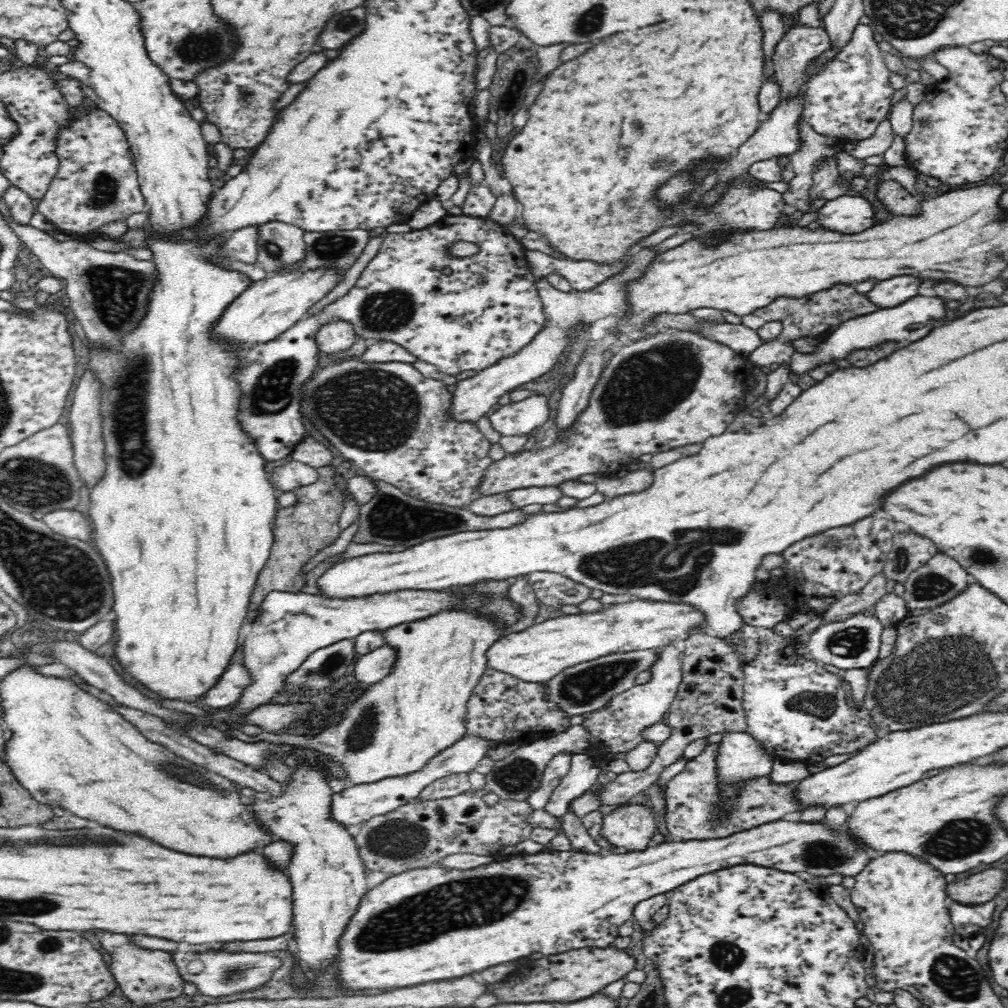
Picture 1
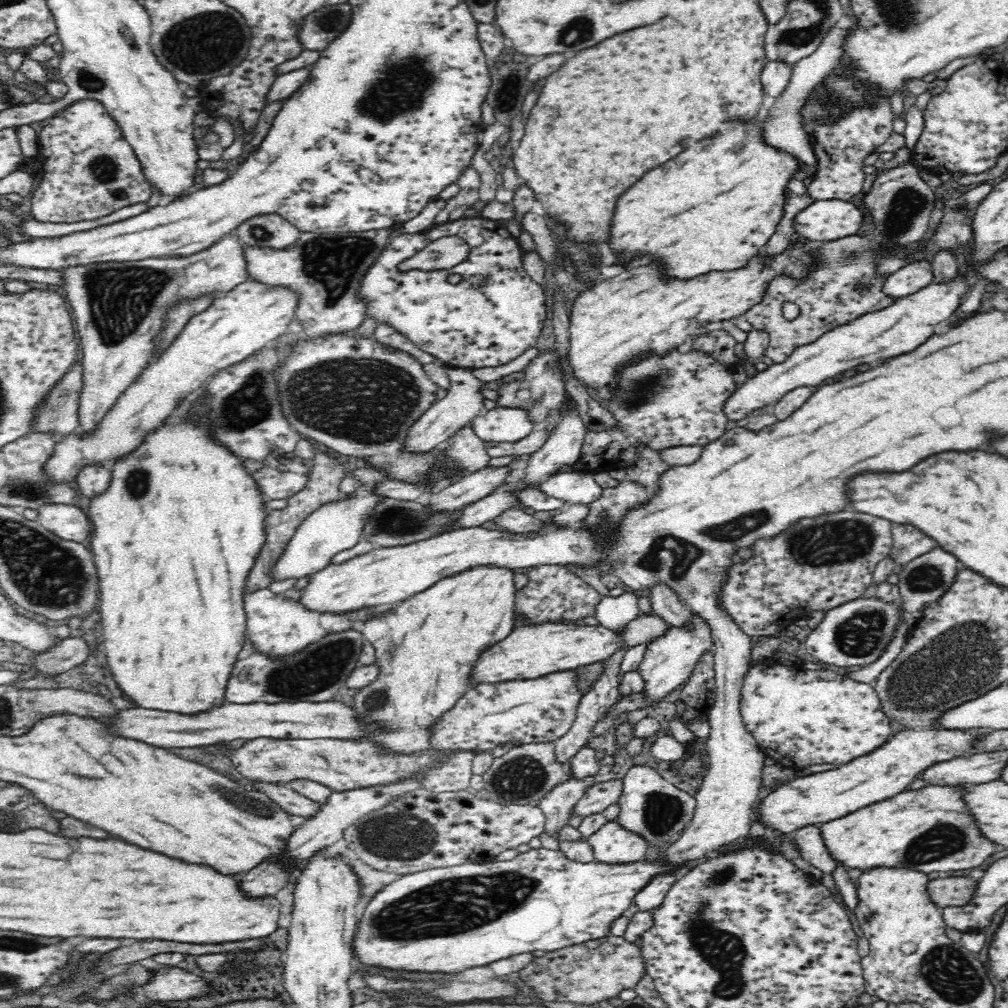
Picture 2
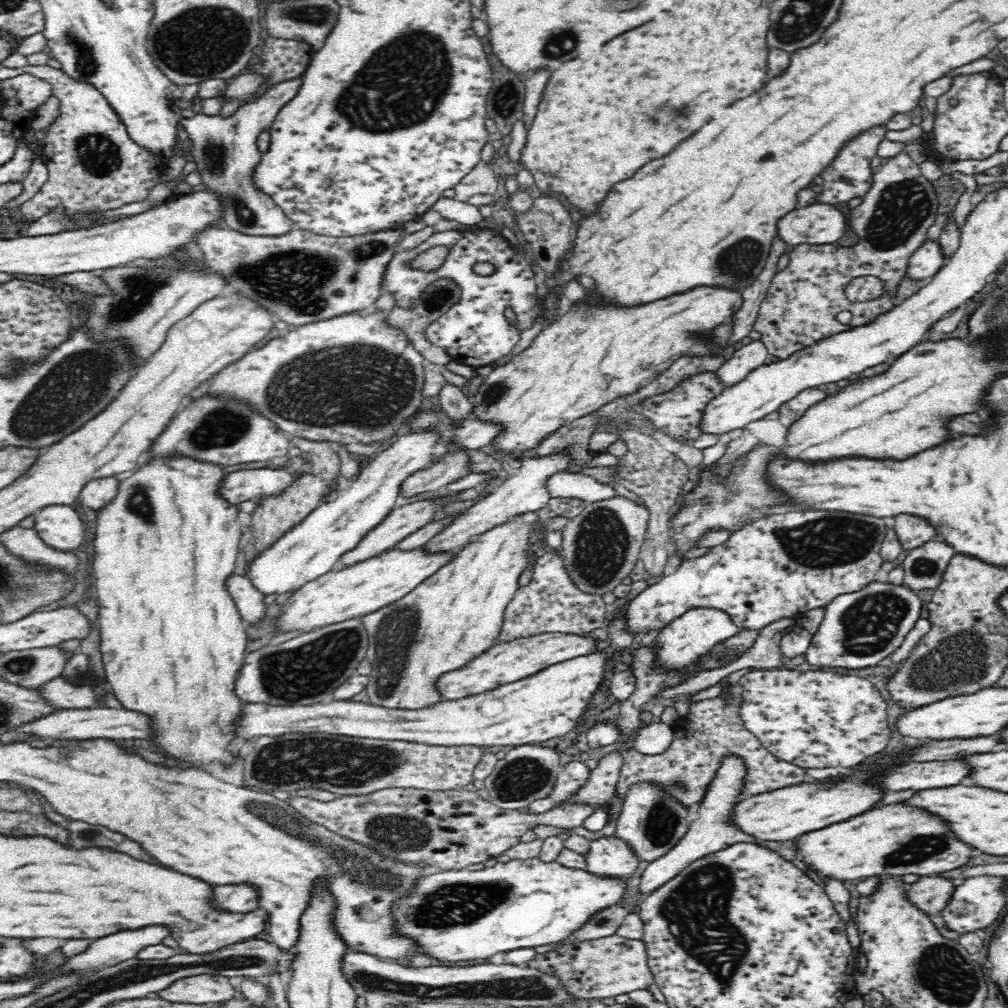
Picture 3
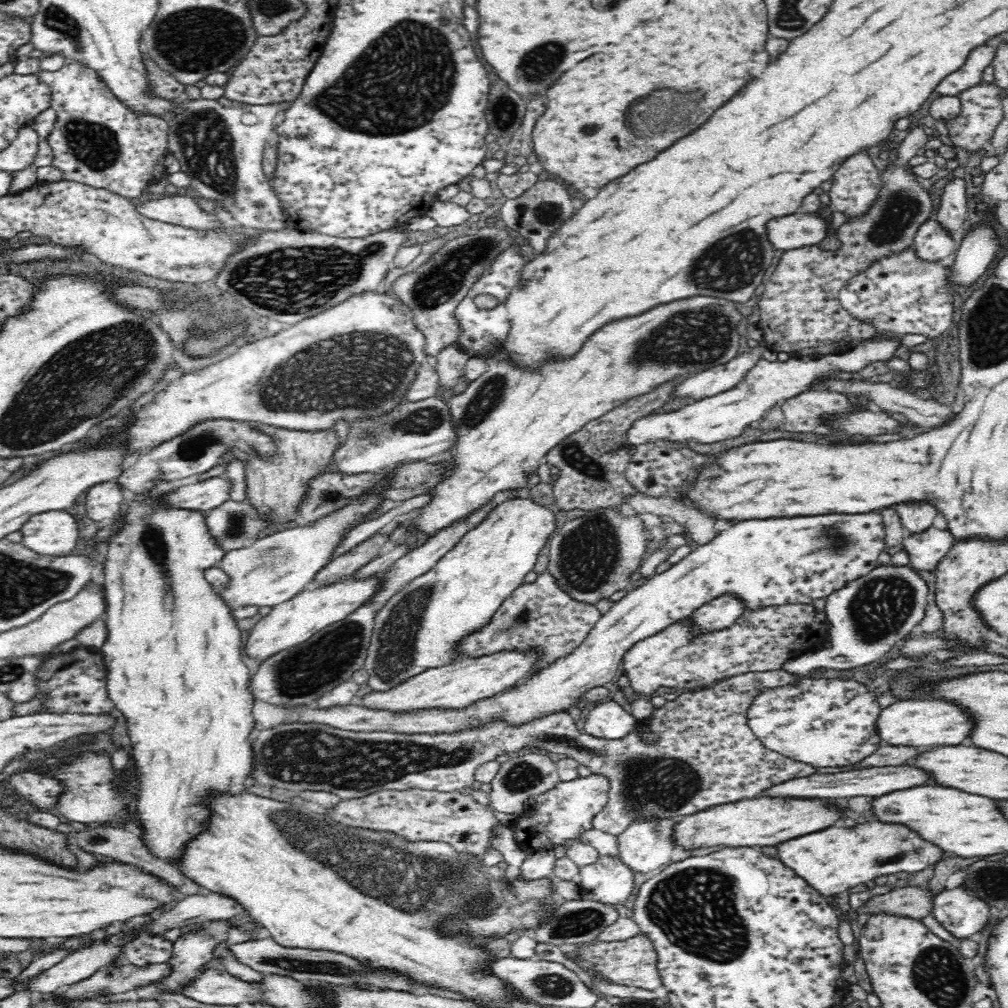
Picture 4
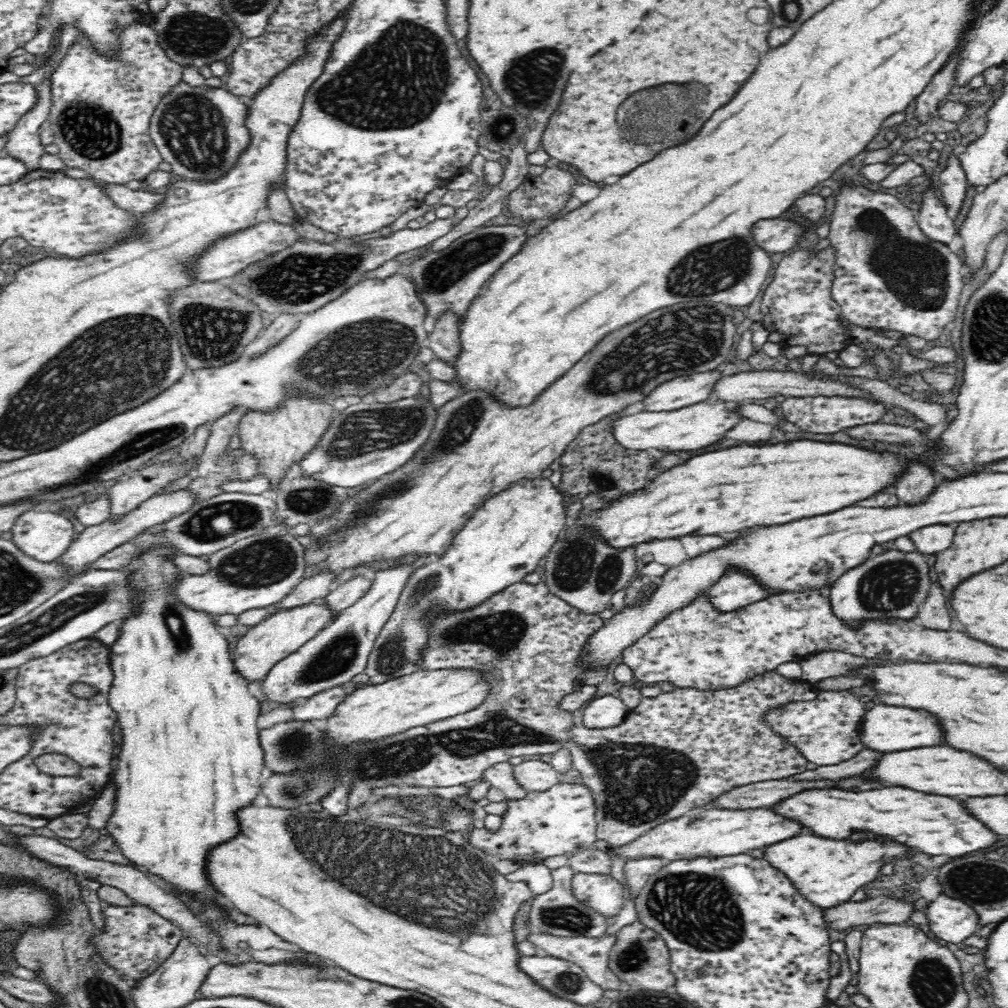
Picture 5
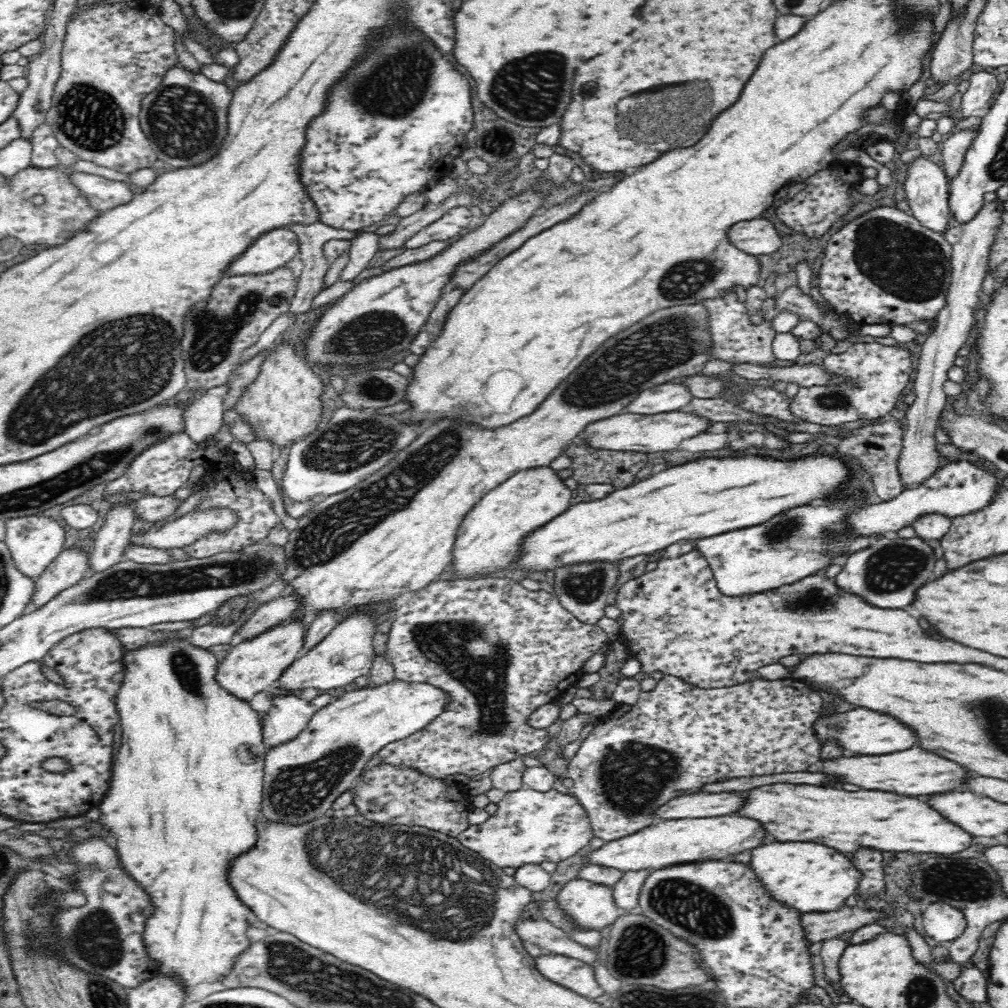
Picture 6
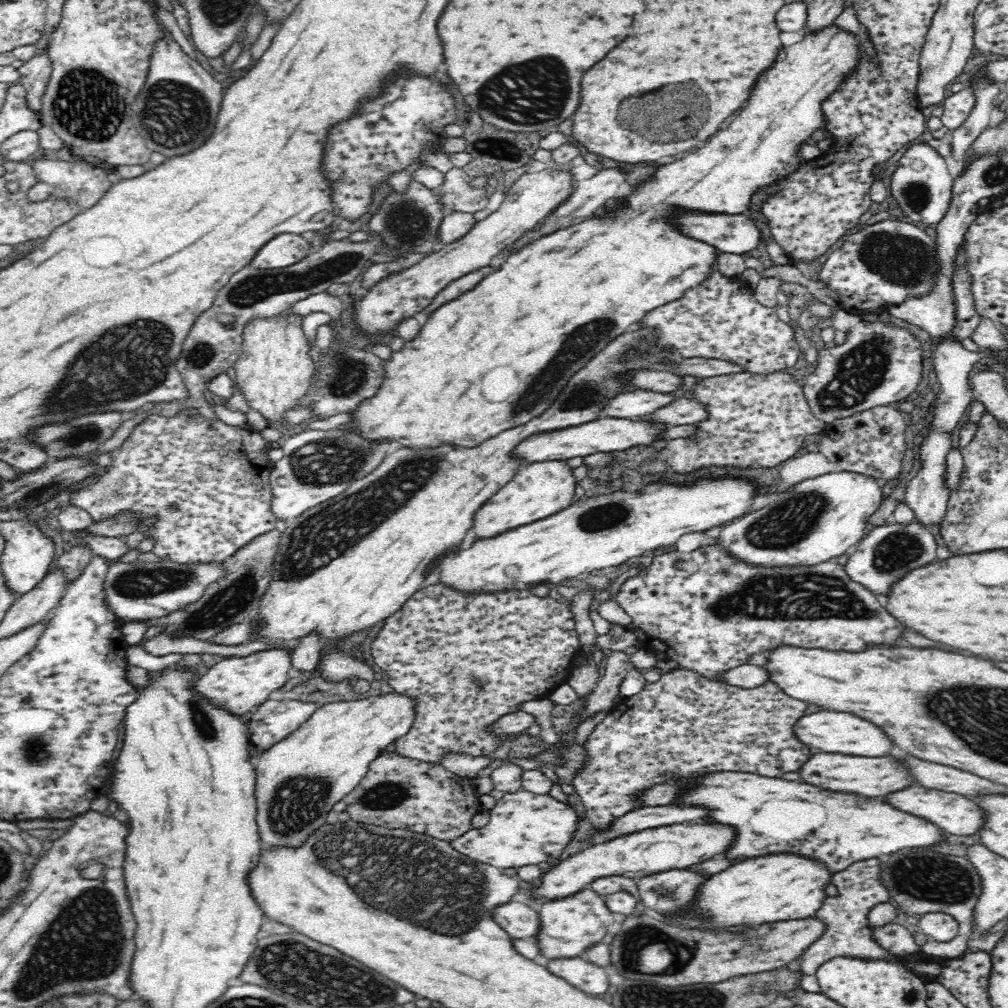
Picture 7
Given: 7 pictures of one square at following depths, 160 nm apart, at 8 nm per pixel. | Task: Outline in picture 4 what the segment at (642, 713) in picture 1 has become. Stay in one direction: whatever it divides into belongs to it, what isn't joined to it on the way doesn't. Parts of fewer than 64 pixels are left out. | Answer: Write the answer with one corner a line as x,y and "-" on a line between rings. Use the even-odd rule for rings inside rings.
726,594
710,600
689,616
692,637
706,637
714,632
722,632
733,626
744,612
741,602

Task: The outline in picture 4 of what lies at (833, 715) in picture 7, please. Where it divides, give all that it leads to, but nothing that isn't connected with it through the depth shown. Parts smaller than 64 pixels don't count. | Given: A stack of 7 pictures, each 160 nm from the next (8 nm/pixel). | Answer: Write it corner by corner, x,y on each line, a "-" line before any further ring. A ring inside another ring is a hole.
908,700
892,704
878,716
878,732
894,746
930,746
930,744
960,745
976,728
974,715
966,707
950,700

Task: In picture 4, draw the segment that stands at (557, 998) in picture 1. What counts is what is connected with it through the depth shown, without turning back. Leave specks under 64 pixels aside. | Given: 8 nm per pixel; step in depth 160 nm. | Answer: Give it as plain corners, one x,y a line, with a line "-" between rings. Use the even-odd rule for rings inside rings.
638,934
628,940
620,941
594,941
563,948
566,958
580,966
588,975
596,975
600,981
609,984
630,986
648,990
656,990
662,986
658,975
657,954
651,940
644,934

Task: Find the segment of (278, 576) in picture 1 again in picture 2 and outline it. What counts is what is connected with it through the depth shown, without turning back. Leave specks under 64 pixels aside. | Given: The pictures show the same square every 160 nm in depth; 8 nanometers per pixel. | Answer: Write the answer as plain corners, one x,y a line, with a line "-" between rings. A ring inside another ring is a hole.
317,451
310,465
310,473
308,474
308,482
302,490
294,494
289,499
287,508
272,510
266,516
266,544
262,546
262,552
258,554
258,560
254,564
254,568
248,580
246,580
245,592
252,594
252,592
258,592
258,590
264,590
268,588
270,584
276,582
276,577
272,575
272,568
276,566
276,562
282,558
282,554
286,552
286,546
288,546
290,540
294,538
300,524
308,519
308,516
312,512
316,512
318,508
322,508
325,505
337,502
343,497
339,491
339,484
342,482
342,478
346,475
344,468
336,458
328,456
322,452

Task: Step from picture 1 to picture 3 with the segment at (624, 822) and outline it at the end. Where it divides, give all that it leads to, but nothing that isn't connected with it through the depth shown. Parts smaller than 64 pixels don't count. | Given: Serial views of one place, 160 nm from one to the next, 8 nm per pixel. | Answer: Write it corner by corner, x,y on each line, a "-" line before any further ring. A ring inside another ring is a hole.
612,834
612,836
600,836
589,842
587,872
628,878
638,869
641,859
635,854
633,846
622,838

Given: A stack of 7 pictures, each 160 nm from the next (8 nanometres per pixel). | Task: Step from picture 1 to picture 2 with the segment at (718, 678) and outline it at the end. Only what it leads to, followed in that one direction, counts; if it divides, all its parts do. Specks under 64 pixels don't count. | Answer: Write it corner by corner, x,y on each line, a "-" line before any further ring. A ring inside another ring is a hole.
658,584
658,586
652,588
650,604
652,604
654,613
664,617
672,626
688,628
694,620
694,617
692,617
693,612
663,584
-
714,650
704,651
696,661
686,684
677,690
676,709
670,710
671,718
688,726
698,718
706,720
716,698
-
612,779
607,782
592,784
572,808
572,813
582,813
582,818
591,814
601,813
612,804
617,804
624,790
623,779

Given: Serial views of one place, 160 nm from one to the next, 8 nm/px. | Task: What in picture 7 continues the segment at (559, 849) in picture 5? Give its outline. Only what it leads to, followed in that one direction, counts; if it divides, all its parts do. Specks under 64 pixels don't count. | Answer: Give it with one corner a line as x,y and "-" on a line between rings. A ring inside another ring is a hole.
524,789
513,793
505,793
497,801
495,807
490,811
490,820
482,828
472,827
466,834
459,836
451,842
458,853
468,856
470,859
490,864
495,868
521,868
540,864
541,862
551,863
564,854
564,850
576,840
578,834
578,815
575,807
569,803
560,802
548,794
536,794

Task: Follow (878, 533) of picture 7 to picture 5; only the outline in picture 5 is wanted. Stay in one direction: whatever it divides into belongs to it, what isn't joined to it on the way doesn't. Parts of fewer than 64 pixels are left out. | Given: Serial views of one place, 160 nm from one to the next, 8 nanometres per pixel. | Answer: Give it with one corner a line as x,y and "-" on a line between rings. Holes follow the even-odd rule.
896,550
885,551
881,554
868,558
862,566
854,568
842,574
837,582
831,585
829,599
831,611
835,618
846,628
858,630
864,626
864,622
874,620
912,620
918,614
919,606
928,598
931,580
926,556
914,552
898,552

